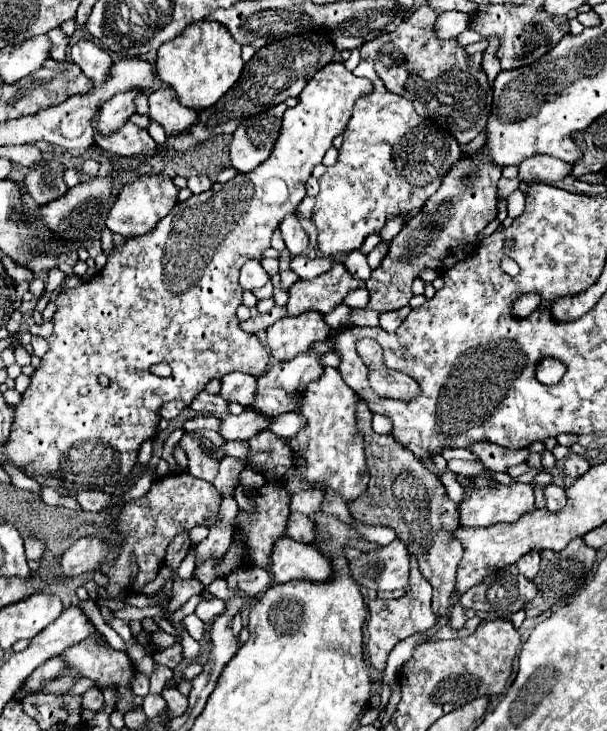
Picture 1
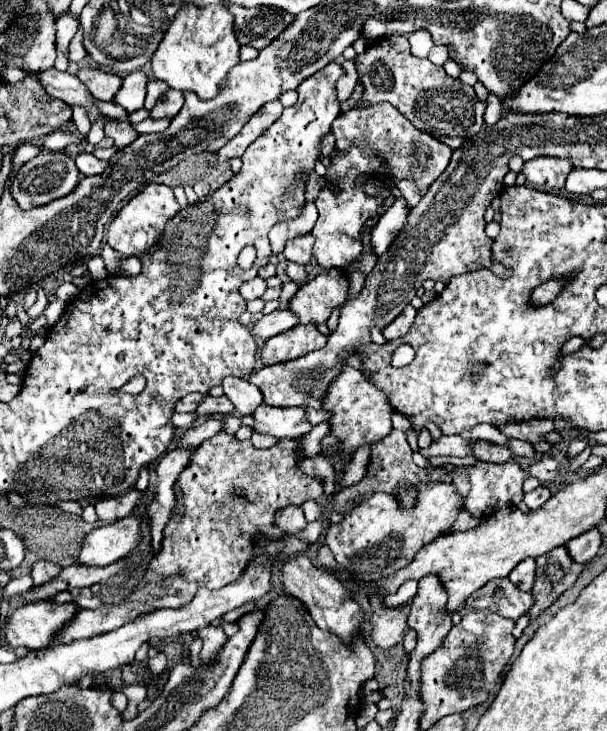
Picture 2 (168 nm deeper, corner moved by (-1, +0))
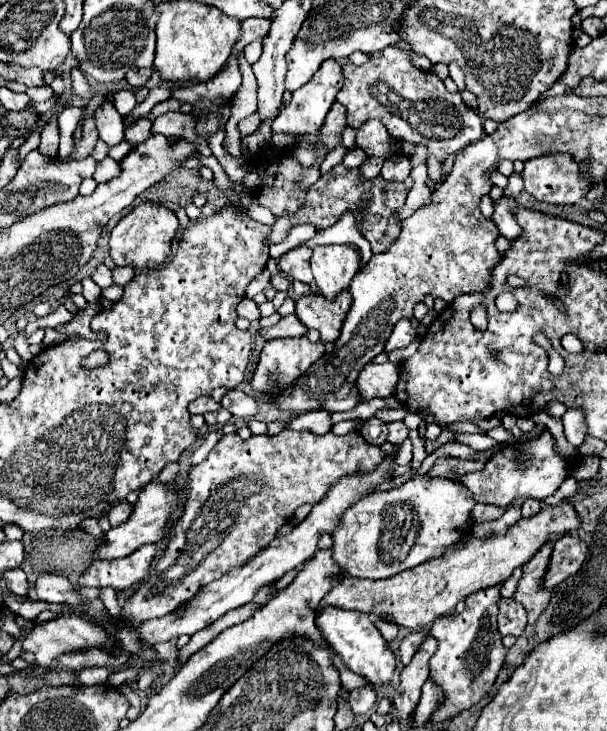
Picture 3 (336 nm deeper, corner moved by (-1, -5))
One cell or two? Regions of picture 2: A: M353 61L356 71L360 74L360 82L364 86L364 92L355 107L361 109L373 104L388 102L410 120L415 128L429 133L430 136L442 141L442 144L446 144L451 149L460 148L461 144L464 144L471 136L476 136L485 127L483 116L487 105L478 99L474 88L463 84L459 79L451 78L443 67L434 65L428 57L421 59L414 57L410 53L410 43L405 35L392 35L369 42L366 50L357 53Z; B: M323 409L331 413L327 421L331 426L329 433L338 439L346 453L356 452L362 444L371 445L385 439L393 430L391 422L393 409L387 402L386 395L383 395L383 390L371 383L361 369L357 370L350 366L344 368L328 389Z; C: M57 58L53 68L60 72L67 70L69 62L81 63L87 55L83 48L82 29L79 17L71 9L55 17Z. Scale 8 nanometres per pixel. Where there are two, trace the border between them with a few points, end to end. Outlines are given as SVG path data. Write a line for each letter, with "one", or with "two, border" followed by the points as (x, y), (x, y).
A: one
B: one
C: two, border (79, 27), (69, 41), (67, 55), (69, 61)

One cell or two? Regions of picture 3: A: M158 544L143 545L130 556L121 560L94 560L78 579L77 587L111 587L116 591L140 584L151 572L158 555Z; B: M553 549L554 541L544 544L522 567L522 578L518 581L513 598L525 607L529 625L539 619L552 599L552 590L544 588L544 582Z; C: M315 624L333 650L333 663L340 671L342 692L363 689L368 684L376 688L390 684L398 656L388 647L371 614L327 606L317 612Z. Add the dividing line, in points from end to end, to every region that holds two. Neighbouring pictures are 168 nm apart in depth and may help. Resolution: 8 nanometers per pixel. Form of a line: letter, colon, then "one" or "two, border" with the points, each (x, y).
A: one
B: one
C: two, border (333, 652), (349, 668), (363, 676), (369, 683)

